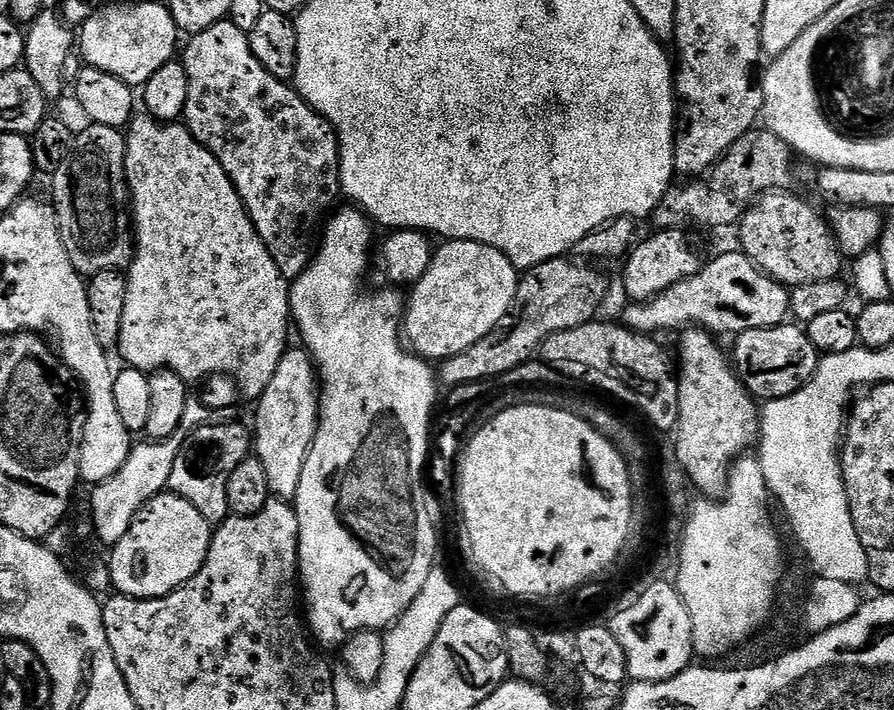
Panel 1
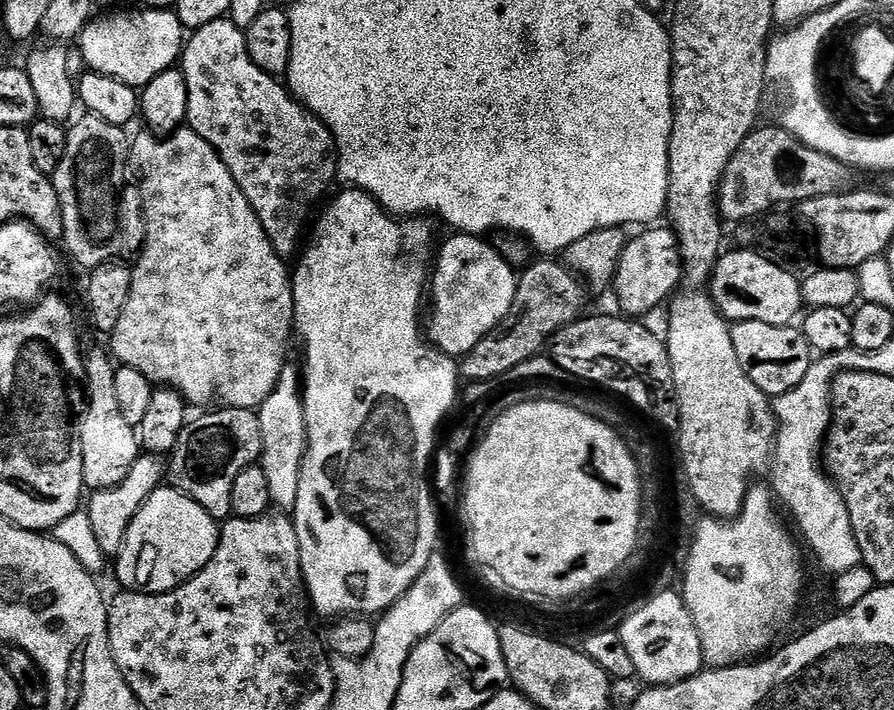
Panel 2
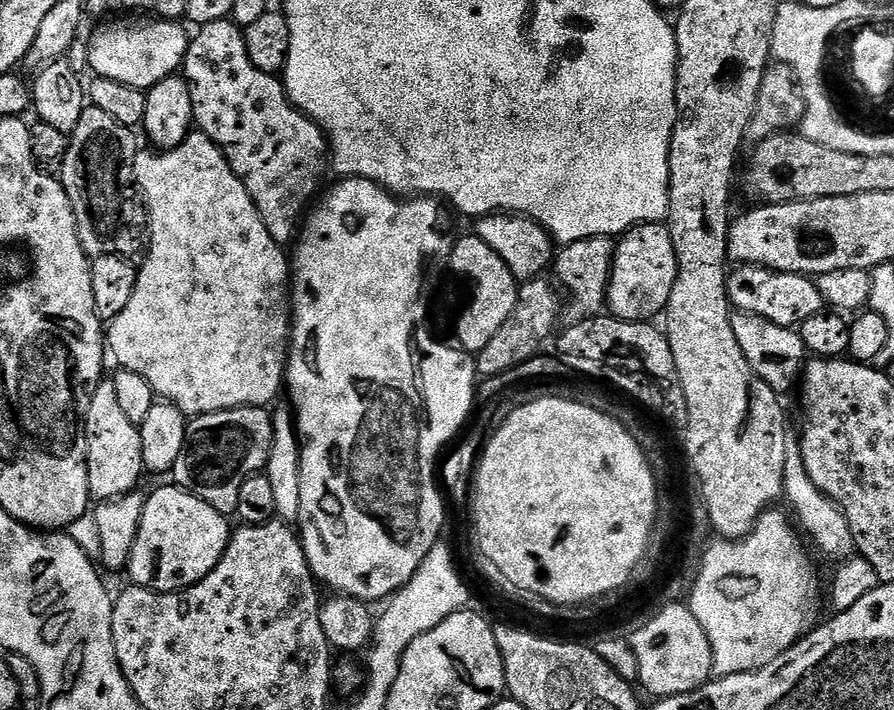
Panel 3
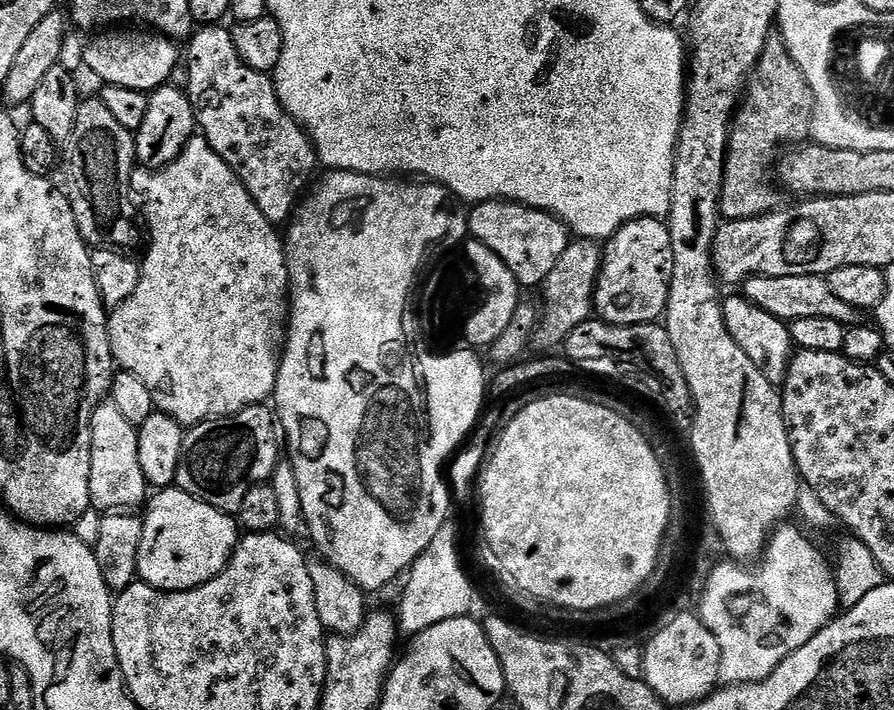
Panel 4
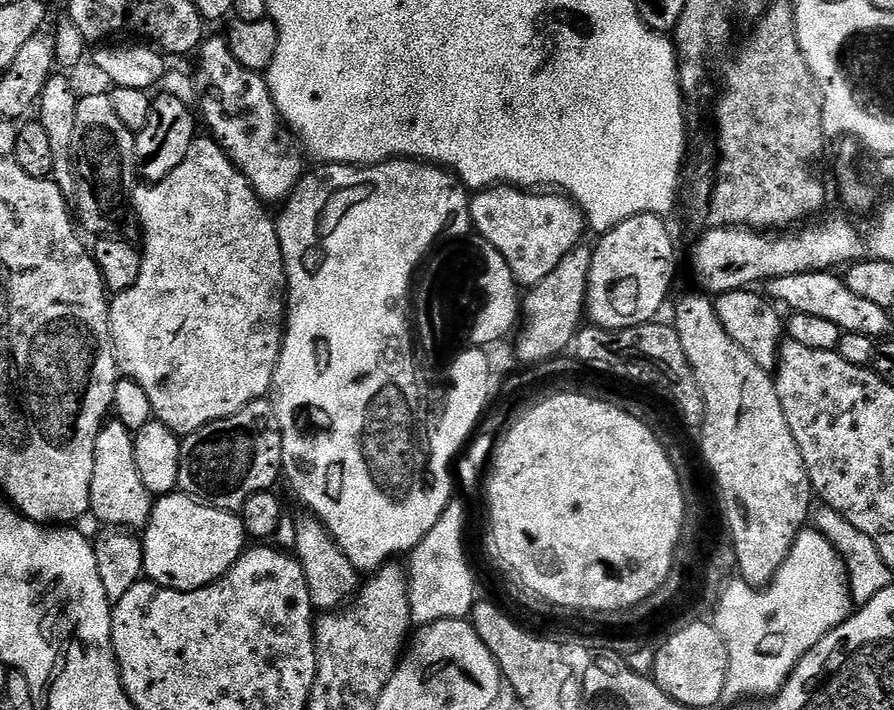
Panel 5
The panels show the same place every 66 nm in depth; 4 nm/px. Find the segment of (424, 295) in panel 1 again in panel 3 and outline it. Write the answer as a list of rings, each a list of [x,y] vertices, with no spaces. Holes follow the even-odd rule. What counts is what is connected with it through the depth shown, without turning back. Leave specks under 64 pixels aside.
[[[474,234],[461,235],[456,244],[456,257],[453,258],[451,271],[467,269],[467,273],[471,273],[475,277],[476,284],[479,284],[477,301],[476,304],[473,304],[472,311],[468,312],[468,316],[459,313],[456,320],[456,336],[460,339],[459,347],[465,352],[475,354],[490,343],[490,338],[494,338],[494,334],[498,334],[502,322],[506,322],[506,318],[510,318],[510,310],[514,310],[516,305],[518,281],[514,278],[514,274],[510,274],[506,262],[502,262],[502,258],[498,258],[498,254],[494,254],[494,250],[490,250],[490,246],[486,246],[486,242],[482,242],[482,238],[478,238]]]

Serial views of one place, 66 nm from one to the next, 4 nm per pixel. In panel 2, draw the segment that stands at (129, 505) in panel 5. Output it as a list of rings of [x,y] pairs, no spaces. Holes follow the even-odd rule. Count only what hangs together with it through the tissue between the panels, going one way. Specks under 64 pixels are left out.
[[[107,351],[104,352],[87,353],[84,362],[86,411],[81,415],[78,425],[82,446],[82,478],[85,489],[92,492],[118,486],[118,482],[130,474],[130,466],[134,466],[142,454],[134,425],[126,422],[126,418],[122,418],[122,410],[118,410],[118,390],[114,386],[117,365],[113,357]]]

